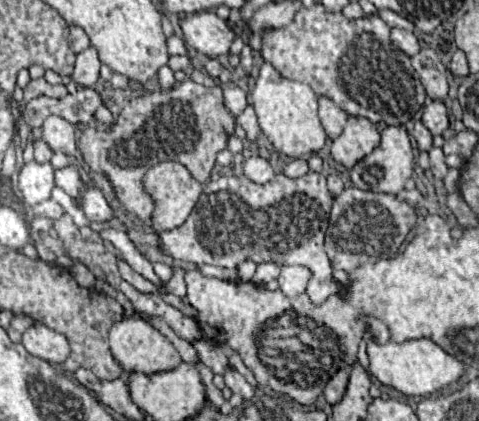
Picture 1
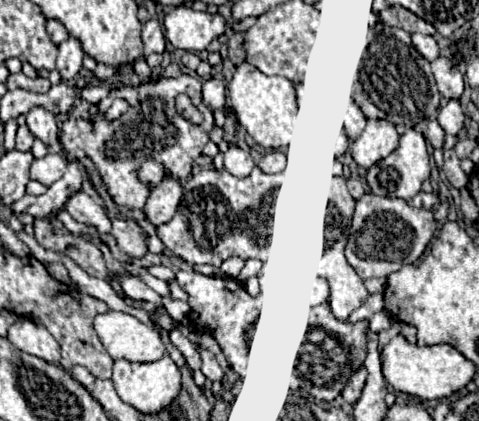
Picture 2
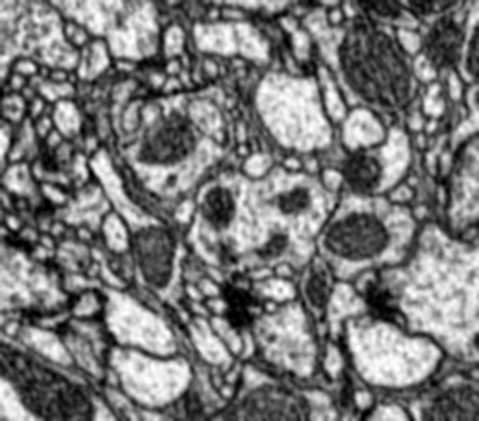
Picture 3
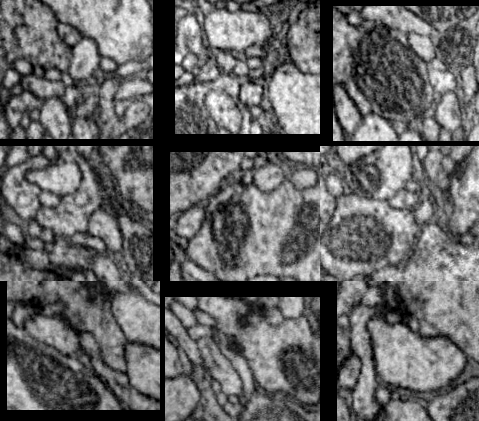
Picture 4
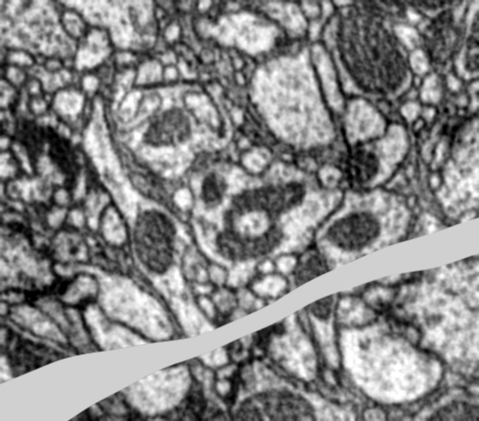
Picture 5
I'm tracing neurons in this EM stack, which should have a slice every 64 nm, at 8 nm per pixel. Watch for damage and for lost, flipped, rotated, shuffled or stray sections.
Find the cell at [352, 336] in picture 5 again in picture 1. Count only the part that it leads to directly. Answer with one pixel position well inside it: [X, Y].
[414, 368]

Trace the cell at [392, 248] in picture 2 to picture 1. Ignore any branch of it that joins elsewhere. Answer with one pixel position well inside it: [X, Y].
[364, 226]

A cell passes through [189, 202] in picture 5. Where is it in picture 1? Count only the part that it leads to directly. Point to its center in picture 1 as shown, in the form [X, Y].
[176, 192]

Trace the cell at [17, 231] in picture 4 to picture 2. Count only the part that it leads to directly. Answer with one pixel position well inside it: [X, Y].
[11, 242]

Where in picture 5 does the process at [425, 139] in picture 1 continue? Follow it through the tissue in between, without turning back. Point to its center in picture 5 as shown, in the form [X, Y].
[411, 109]

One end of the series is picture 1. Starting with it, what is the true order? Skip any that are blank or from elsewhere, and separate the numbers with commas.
1, 2, 4, 3, 5

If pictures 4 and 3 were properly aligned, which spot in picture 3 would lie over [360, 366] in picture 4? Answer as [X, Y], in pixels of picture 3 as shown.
[343, 366]

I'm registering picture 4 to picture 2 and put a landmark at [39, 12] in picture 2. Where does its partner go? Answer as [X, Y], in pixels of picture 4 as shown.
[52, 16]

